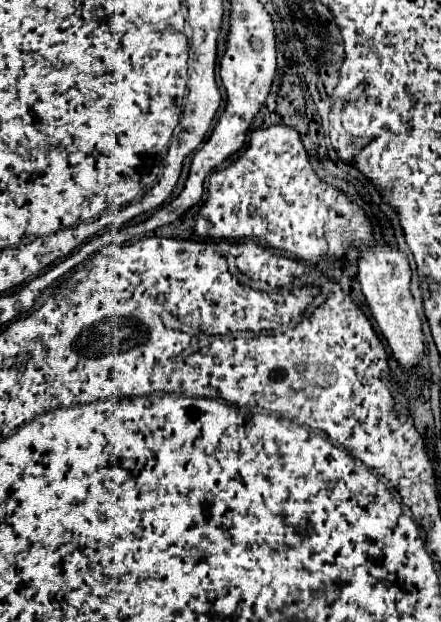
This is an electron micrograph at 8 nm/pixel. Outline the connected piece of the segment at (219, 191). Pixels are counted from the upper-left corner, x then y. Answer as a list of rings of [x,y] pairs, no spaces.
[[[275,125],[275,127],[269,127],[269,129],[257,129],[253,131],[251,135],[251,141],[249,141],[249,147],[245,149],[245,153],[233,163],[229,165],[227,169],[223,171],[217,171],[211,175],[211,181],[209,181],[209,199],[203,203],[199,211],[199,217],[197,217],[197,225],[195,225],[194,234],[199,235],[201,239],[233,239],[233,241],[241,241],[241,239],[255,239],[261,241],[263,245],[267,247],[273,247],[273,249],[283,249],[287,253],[291,253],[293,257],[297,259],[305,259],[305,261],[319,261],[319,259],[331,259],[331,261],[337,261],[337,259],[345,259],[345,249],[357,241],[357,243],[371,243],[371,223],[367,219],[367,215],[357,207],[353,205],[341,191],[337,191],[335,187],[331,185],[325,185],[317,175],[315,171],[311,169],[311,161],[305,153],[305,147],[297,135],[295,129],[291,127],[285,127],[285,125]]]

